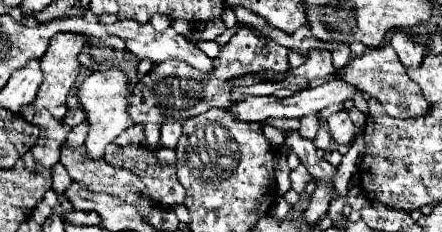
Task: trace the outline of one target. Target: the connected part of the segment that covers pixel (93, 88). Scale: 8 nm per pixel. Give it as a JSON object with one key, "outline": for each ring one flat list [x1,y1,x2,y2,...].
{"outline":[[120,69,96,71,96,73,92,73,90,77,84,79,84,83,76,91,76,95,78,95,78,99,80,99,80,103,82,103,84,111,86,111,86,119,90,123,92,133,96,133,96,135,88,135,88,139,86,139,88,157,102,159,106,145,112,143,124,129,134,125,134,121,130,121,130,115,126,113,126,109,128,109,128,95,130,95,128,77]]}

